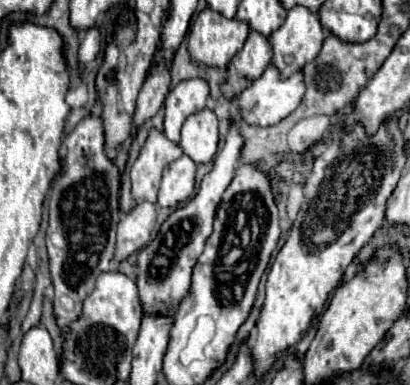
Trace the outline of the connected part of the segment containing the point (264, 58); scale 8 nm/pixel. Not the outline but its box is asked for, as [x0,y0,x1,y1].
[222,31,272,99]

